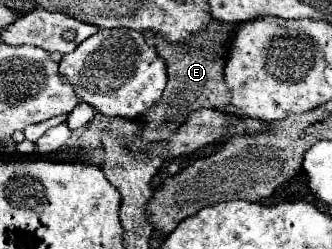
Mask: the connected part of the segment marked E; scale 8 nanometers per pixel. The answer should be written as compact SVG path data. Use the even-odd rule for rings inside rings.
M216 20L204 30L204 34L198 34L196 38L192 38L190 50L184 50L182 46L172 46L160 38L154 38L154 48L168 68L168 84L162 98L148 110L148 114L142 114L136 118L136 122L142 126L140 138L144 142L168 140L174 134L174 130L180 128L184 118L188 118L194 110L224 108L230 104L230 94L228 94L228 88L224 86L222 72L224 72L226 56L236 30L238 30L238 24L228 24L228 22L224 24Z

